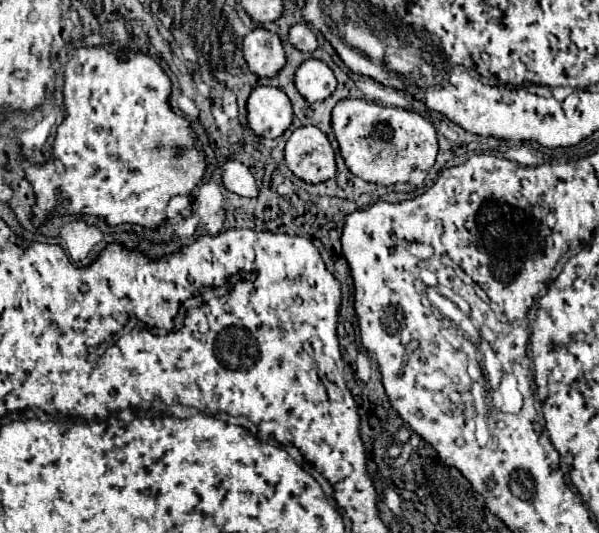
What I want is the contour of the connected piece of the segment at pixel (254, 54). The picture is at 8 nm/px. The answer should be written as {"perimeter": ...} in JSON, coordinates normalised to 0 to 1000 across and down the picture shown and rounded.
{"perimeter":[[[429,51],[409,66],[406,107],[416,133],[436,148],[459,144],[476,122],[476,96],[466,69],[439,51]]]}

